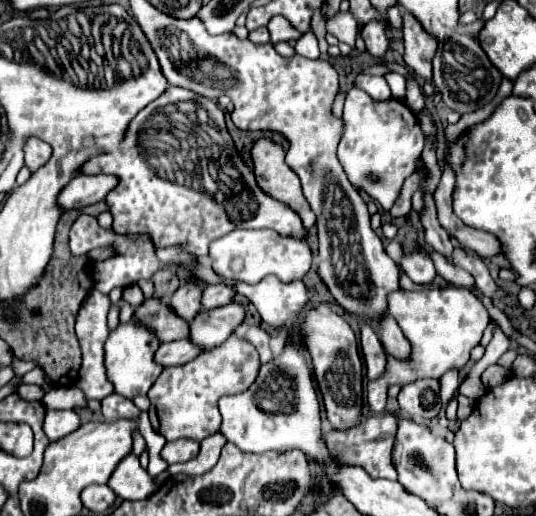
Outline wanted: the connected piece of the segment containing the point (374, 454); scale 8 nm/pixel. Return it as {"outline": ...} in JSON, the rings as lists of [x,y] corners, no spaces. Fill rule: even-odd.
{"outline":[[[386,413],[386,415],[374,415],[374,417],[366,417],[360,423],[338,431],[338,429],[328,429],[324,431],[322,439],[332,455],[332,459],[336,463],[342,465],[358,465],[362,467],[370,477],[388,477],[388,479],[396,479],[398,473],[392,465],[390,453],[392,453],[392,445],[394,445],[394,433],[396,433],[396,425],[394,425],[394,415]]]}

